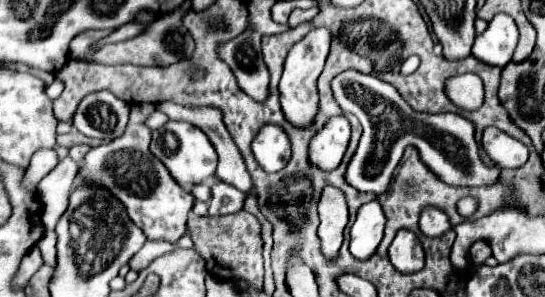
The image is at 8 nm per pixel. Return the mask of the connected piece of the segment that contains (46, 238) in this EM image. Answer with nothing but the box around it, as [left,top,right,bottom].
[37,231,57,269]

